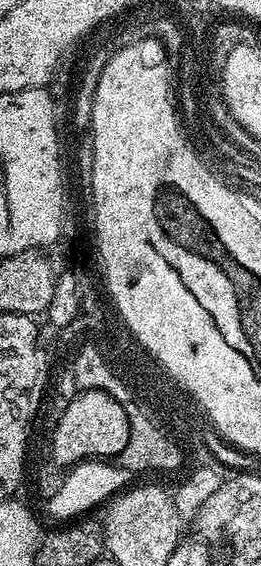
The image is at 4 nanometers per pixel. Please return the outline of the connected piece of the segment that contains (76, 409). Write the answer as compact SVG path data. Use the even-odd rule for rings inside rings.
M102 388L78 391L77 397L66 406L53 432L51 460L62 466L74 466L94 458L115 458L127 446L129 423L123 406Z

